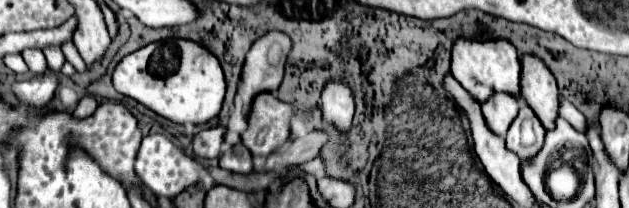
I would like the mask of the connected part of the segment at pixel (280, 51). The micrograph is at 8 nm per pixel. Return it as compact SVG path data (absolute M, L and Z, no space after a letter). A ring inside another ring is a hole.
M271 30L253 42L247 52L239 84L245 114L249 114L255 94L261 90L275 92L279 88L291 46L291 38L279 30Z

